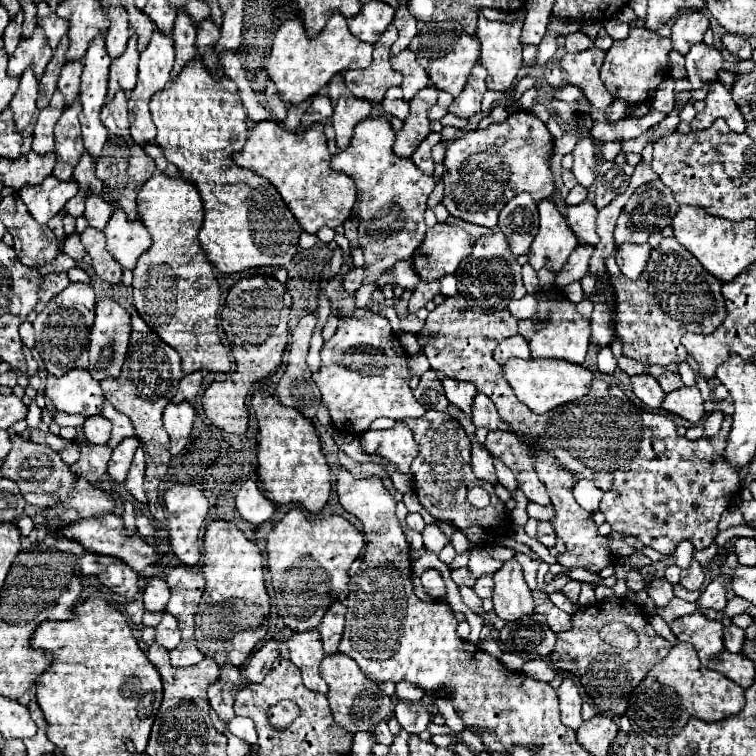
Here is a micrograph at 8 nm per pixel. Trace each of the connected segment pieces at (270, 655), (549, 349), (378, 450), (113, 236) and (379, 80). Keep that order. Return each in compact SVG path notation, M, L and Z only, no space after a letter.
M274 639L268 641L262 649L258 649L258 651L248 659L248 665L246 665L244 671L242 671L242 677L244 677L244 681L246 681L248 685L258 683L258 681L264 681L264 677L266 677L266 673L270 671L274 659L280 655L278 649L276 649L278 643L280 643L280 641L274 641Z
M524 319L518 323L520 335L528 341L532 359L556 357L572 363L584 363L590 343L590 323L586 319L538 323Z
M396 421L396 425L388 431L364 433L360 437L360 445L362 451L386 459L400 473L410 473L410 463L418 457L418 445L404 421Z
M116 209L106 225L106 249L124 269L134 269L138 257L150 249L152 239L142 229L142 221L128 221L122 209Z
M390 25L380 35L378 43L374 45L372 65L364 71L346 71L344 73L346 87L350 89L350 93L354 97L368 99L372 103L380 103L384 93L390 87L400 85L402 75L392 71L392 67L390 67L390 47L396 41L396 37L398 37L398 31L394 29L394 25Z

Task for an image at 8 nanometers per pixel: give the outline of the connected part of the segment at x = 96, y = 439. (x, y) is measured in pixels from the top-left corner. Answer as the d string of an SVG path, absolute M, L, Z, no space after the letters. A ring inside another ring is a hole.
M92 415L92 417L86 417L84 421L84 435L86 439L92 443L92 445L106 445L108 439L110 439L110 421L102 415Z

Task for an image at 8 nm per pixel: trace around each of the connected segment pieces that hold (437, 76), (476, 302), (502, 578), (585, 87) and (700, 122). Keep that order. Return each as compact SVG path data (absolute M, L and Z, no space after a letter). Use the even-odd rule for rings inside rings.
M420 23L418 33L408 49L416 53L416 59L426 69L432 85L440 91L450 93L452 97L458 97L462 93L466 79L480 57L480 43L476 41L476 37L466 35L454 23Z
M496 231L492 235L484 235L474 243L472 255L460 265L458 273L458 293L466 297L470 309L474 313L492 313L496 309L506 309L512 299L522 299L526 295L522 275L520 275L520 265L516 257L510 253L510 247L506 245L506 237L502 231Z
M506 561L504 567L494 573L494 611L504 621L518 621L534 611L532 591L528 589L522 567L516 561Z
M590 47L580 53L566 53L560 61L566 83L582 89L596 109L608 109L614 101L614 97L606 91L606 87L602 87L602 81L598 77L604 55L606 53L602 49Z
M714 81L714 83L710 83L706 107L700 113L696 113L690 127L696 131L708 129L712 125L712 121L716 121L716 119L724 119L734 133L742 133L746 129L746 121L744 121L742 113L738 111L738 107L734 105L730 91L722 83Z

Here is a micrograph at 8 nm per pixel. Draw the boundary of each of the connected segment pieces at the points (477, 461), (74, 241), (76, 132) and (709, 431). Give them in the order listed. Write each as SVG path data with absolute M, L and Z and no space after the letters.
M472 437L472 471L474 471L474 475L476 475L478 479L490 481L492 485L498 483L490 453L488 453L474 437Z
M72 233L72 235L66 237L66 241L64 241L64 253L66 253L68 257L72 257L78 265L82 263L86 251L84 251L84 247L82 247L82 243L80 243L80 237L78 237L76 233Z
M76 101L72 107L66 107L54 127L54 141L56 141L56 167L52 175L60 181L70 181L72 171L78 165L84 145L82 145L82 135L80 135L80 115L82 107Z
M720 411L710 413L710 415L704 419L704 423L702 423L702 427L704 427L704 437L714 437L714 435L720 431L722 421L724 421L724 415L722 415Z

